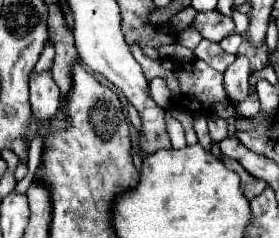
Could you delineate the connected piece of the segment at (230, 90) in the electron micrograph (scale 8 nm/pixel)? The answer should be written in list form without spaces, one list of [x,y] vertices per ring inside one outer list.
[[[245,55],[237,59],[225,71],[225,91],[233,103],[241,103],[249,97],[249,61]]]

